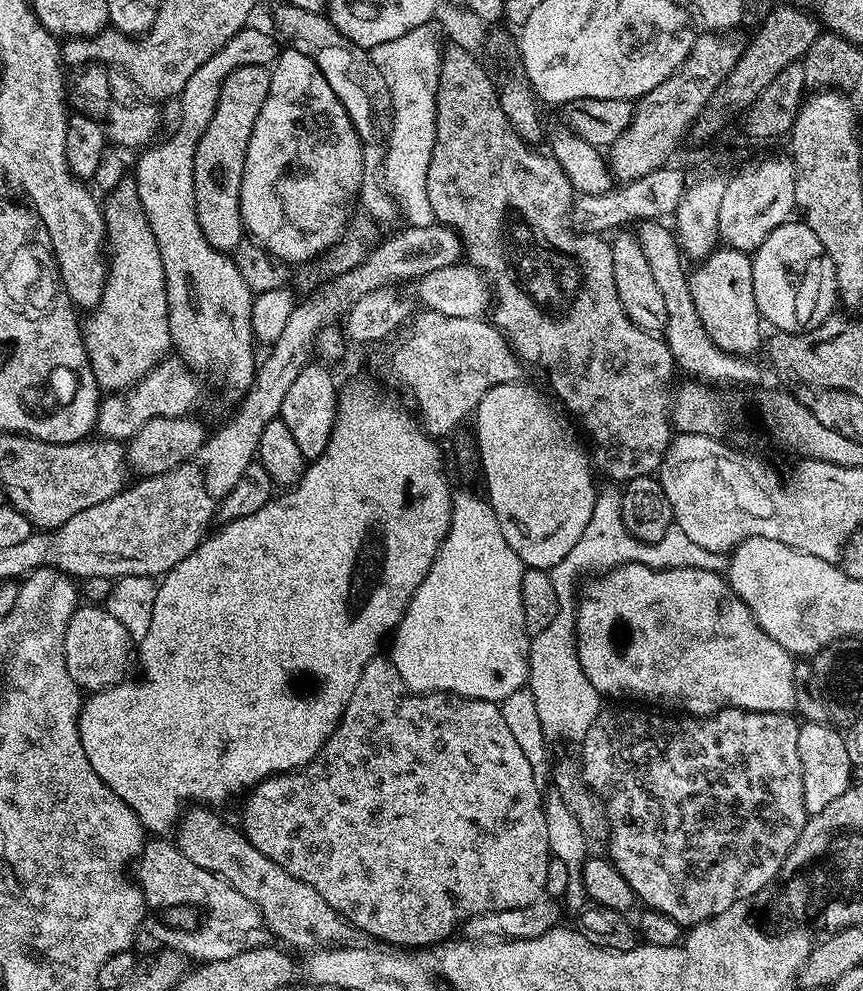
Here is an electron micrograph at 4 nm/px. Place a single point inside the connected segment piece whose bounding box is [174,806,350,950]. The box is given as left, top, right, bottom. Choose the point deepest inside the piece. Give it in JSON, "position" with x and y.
{"position":[292,910]}

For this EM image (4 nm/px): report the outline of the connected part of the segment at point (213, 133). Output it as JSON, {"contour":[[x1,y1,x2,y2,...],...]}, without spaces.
{"contour":[[263,64,258,66,242,66,234,70,220,85,218,106,214,110,214,118,210,118,210,126,206,126,206,134,196,143,194,154,194,186,196,187,196,213,198,226,202,226,202,234,210,246,220,252,231,253,245,239,246,229,242,222,240,209,240,191,242,176,246,166,246,158,250,155,252,138,260,122,260,111,264,108,266,98,272,92,270,82,272,73]]}

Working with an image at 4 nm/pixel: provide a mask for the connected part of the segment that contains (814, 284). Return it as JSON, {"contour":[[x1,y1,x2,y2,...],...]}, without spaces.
{"contour":[[803,222,778,226,752,256,754,298,761,317,781,332,809,332,833,315,838,304,834,262]]}

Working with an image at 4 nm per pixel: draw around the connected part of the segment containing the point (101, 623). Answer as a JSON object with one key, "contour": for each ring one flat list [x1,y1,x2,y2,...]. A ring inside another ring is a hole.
{"contour":[[77,607,66,626,66,638,64,639,66,670,70,678,74,678,74,682,85,693,105,692,107,688,124,683,129,675,128,646,130,647,130,639,126,627,108,612,107,607,84,607]]}

